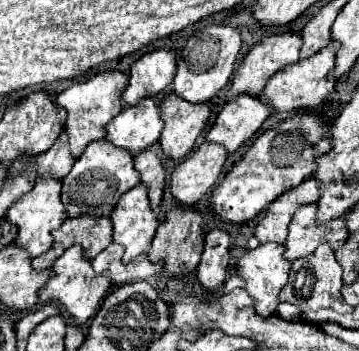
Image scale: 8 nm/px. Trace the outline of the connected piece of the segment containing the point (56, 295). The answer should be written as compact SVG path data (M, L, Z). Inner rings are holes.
M70 247L56 259L56 263L52 267L54 277L48 279L48 283L44 285L44 291L40 291L40 295L38 295L40 305L46 305L46 303L62 305L66 309L66 313L76 321L76 325L84 325L98 311L100 301L104 299L104 295L110 289L110 279L106 275L96 277L96 273L92 271L92 263L88 259L84 259L84 255L80 251L82 251L80 247Z

